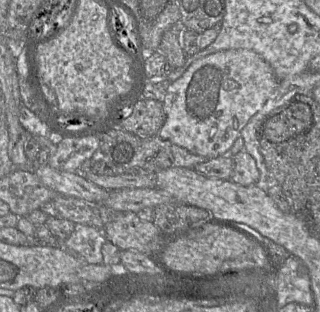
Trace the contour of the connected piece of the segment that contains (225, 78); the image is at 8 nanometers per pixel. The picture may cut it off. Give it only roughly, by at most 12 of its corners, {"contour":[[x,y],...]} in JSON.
{"contour":[[252,50],[204,56],[169,85],[157,136],[227,155],[277,87]]}

